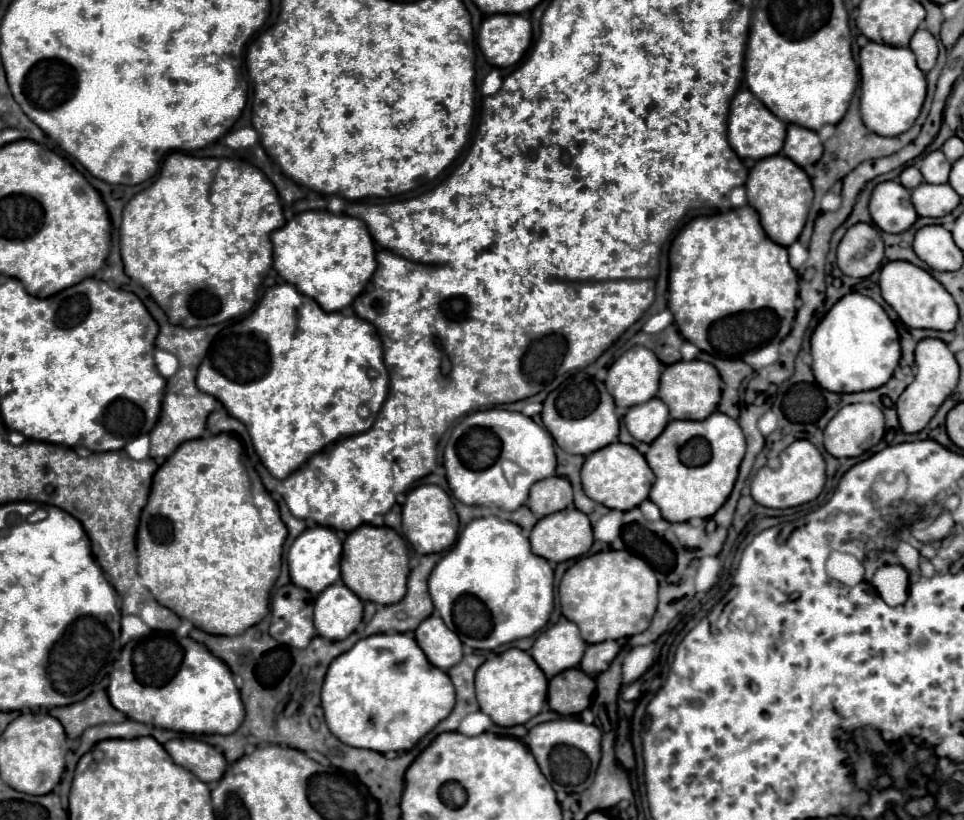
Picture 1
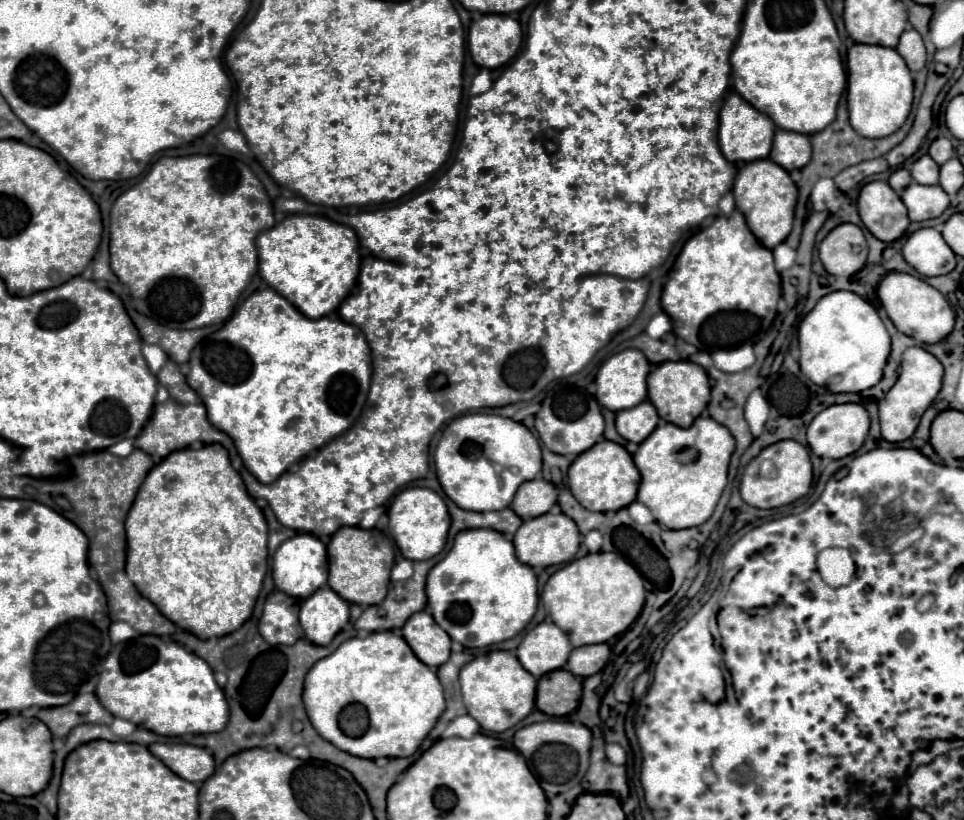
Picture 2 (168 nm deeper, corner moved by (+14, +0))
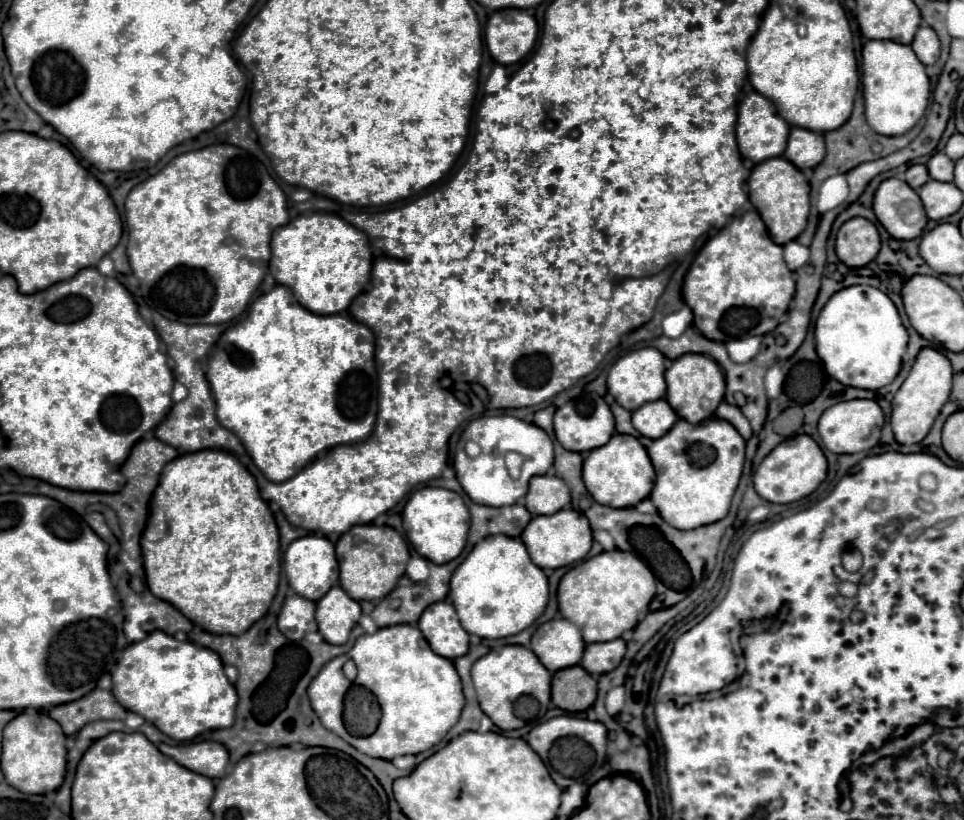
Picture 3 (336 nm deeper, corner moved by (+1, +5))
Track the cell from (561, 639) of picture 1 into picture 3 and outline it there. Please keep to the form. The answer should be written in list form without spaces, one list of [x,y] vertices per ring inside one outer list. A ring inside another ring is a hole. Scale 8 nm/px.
[[[555,617],[543,623],[531,637],[531,649],[539,657],[539,661],[551,671],[559,671],[565,667],[573,667],[581,661],[581,653],[585,651],[585,641],[581,631],[571,621],[563,617]]]

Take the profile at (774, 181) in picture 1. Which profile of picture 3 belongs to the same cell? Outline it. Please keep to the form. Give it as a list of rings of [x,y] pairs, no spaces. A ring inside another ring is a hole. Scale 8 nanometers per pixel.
[[[773,157],[753,167],[749,177],[749,201],[765,221],[771,239],[777,245],[785,245],[805,229],[809,217],[809,183],[803,173],[783,157]]]

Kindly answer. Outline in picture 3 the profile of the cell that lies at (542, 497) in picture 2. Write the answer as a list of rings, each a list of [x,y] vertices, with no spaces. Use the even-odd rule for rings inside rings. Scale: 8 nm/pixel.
[[[555,475],[533,477],[529,483],[529,493],[525,497],[525,507],[531,515],[553,515],[561,511],[571,501],[569,487]]]

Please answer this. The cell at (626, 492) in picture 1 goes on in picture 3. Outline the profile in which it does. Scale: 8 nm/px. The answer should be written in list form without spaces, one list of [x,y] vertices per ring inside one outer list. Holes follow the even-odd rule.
[[[615,433],[607,445],[589,453],[583,463],[583,481],[597,503],[607,507],[633,507],[649,497],[655,483],[655,469],[645,447],[635,437]]]

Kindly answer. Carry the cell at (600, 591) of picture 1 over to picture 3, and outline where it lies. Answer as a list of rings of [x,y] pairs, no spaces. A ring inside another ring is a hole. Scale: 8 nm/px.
[[[603,551],[569,569],[559,583],[557,597],[559,613],[581,629],[587,643],[613,641],[637,625],[639,613],[655,597],[655,577],[633,553]]]

